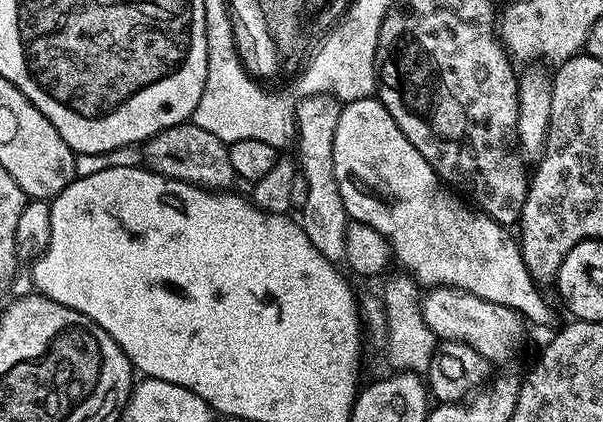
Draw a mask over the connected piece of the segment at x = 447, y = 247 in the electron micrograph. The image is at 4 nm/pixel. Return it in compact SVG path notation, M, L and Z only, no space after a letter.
M377 98L357 99L343 106L336 125L336 141L332 145L332 161L336 165L336 185L340 185L347 216L355 223L372 225L376 233L389 239L393 258L397 262L399 259L403 263L401 266L423 288L455 287L484 297L484 301L496 301L496 305L510 307L523 320L530 322L531 319L538 327L555 326L554 311L538 292L541 291L539 284L530 278L517 238L443 183L420 149L404 137L400 125L392 121L388 109L384 109Z

